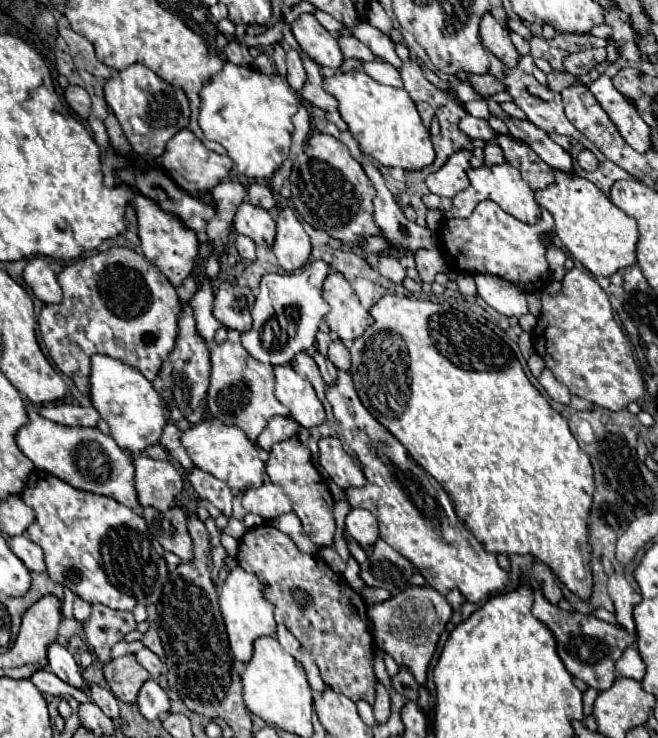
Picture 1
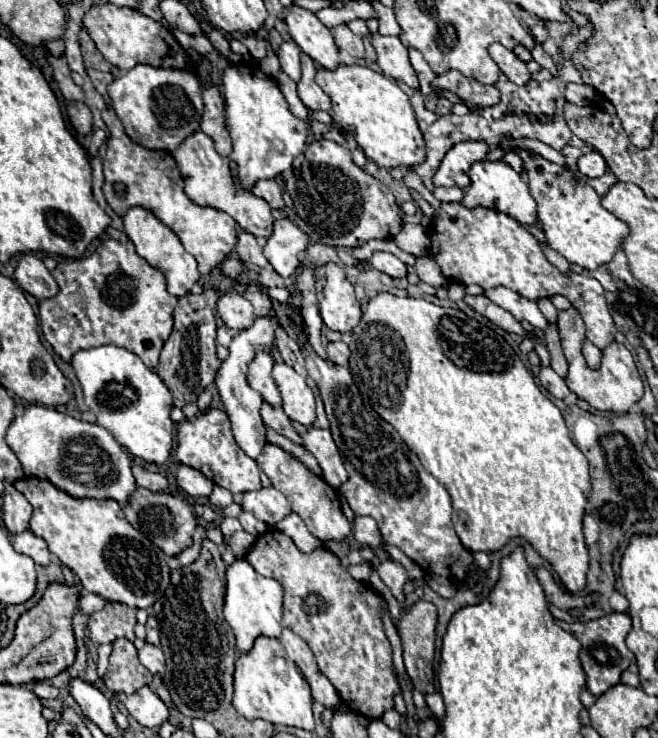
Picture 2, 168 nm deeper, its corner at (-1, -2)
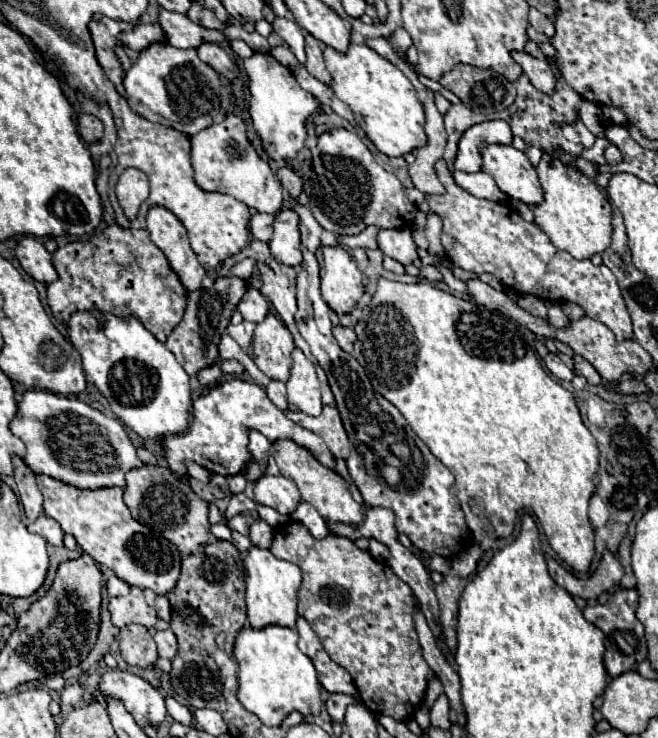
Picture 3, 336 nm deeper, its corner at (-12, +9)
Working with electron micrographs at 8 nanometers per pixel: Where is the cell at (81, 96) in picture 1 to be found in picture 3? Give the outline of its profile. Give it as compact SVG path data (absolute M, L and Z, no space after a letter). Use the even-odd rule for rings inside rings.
M82 114L78 118L78 132L86 144L96 144L104 134L104 126L98 118L94 118L90 114Z

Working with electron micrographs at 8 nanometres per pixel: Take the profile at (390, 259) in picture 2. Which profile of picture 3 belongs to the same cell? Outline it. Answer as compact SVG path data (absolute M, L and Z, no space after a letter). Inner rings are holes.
M392 228L392 230L380 230L378 232L378 248L398 260L400 264L412 264L418 254L416 254L416 244L412 240L412 230L410 228Z

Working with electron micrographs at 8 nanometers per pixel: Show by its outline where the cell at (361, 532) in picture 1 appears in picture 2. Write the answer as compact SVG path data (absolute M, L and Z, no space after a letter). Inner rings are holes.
M355 517L353 535L355 535L357 543L361 543L363 547L371 547L373 551L387 549L387 545L383 543L381 533L377 529L377 523L371 517Z

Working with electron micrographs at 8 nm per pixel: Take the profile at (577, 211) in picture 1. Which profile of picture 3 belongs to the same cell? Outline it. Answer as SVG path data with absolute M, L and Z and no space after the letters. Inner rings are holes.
M550 154L542 156L536 172L544 188L544 202L534 208L534 226L540 228L556 248L570 252L578 260L604 252L612 236L612 206L606 196L600 194L594 180Z

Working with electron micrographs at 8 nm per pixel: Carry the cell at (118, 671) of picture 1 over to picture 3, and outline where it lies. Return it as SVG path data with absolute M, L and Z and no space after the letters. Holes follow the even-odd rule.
M140 624L124 626L120 630L118 640L120 640L122 658L128 664L132 664L132 666L148 668L158 658L158 654L156 654L156 642L150 636L150 632L148 632L146 626L140 626Z

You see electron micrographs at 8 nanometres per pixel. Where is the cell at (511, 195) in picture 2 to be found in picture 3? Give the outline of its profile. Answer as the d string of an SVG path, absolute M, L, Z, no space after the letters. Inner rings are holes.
M490 144L482 158L482 170L488 172L496 180L498 188L510 198L528 206L536 206L544 200L544 190L538 182L536 170L524 152L514 146Z

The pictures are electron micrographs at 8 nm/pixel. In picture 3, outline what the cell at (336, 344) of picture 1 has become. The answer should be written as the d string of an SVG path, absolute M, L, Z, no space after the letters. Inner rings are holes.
M338 324L338 326L332 328L332 334L334 334L334 338L338 340L338 344L344 352L352 352L352 344L356 340L356 334L354 334L352 328L344 328L344 326Z

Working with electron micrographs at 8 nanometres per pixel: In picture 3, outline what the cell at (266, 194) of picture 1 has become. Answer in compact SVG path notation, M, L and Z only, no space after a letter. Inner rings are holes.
M286 166L280 168L278 170L278 180L290 192L292 198L298 198L298 194L302 192L302 178L292 168L286 168Z

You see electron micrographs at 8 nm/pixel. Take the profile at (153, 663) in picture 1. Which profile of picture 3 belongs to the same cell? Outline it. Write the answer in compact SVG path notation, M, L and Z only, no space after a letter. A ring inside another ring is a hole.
M172 630L156 632L154 640L156 640L156 644L158 644L158 656L160 656L160 658L168 658L168 660L172 660L172 658L176 656L178 648L176 648L176 636L174 636Z

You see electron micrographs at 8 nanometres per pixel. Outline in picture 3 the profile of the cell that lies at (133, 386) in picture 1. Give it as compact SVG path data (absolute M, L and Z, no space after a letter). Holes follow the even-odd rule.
M76 310L68 322L68 336L82 356L84 374L92 378L96 388L110 402L112 412L136 434L142 438L158 438L164 434L180 434L188 430L188 416L192 410L190 376L174 358L174 354L160 340L156 340L154 334L146 330L136 316L118 318L100 310Z

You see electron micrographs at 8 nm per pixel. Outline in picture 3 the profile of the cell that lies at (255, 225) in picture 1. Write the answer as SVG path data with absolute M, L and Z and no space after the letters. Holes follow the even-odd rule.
M226 116L224 122L212 124L190 138L192 142L192 168L196 172L196 184L208 192L222 192L244 202L258 212L276 214L282 206L282 184L270 170L246 136L246 124L240 116Z

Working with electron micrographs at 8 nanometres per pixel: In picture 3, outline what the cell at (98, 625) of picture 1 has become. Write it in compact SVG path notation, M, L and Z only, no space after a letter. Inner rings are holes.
M132 588L128 596L110 598L110 614L112 624L116 624L118 628L128 624L142 624L146 628L152 628L158 620L154 608L146 604L140 588Z

